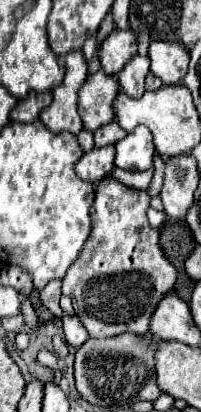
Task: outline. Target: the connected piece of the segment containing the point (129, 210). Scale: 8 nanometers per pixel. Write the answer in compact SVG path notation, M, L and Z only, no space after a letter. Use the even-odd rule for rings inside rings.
M103 179L97 185L95 201L91 207L91 237L85 241L79 259L69 267L63 277L63 293L73 299L73 309L91 337L111 337L119 333L145 335L149 331L149 319L155 311L155 305L161 301L163 293L175 287L175 267L169 263L169 259L159 247L159 231L149 225L145 215L147 207L149 195L145 191L129 189L115 179ZM129 273L143 275L149 279L121 279L129 277Z

